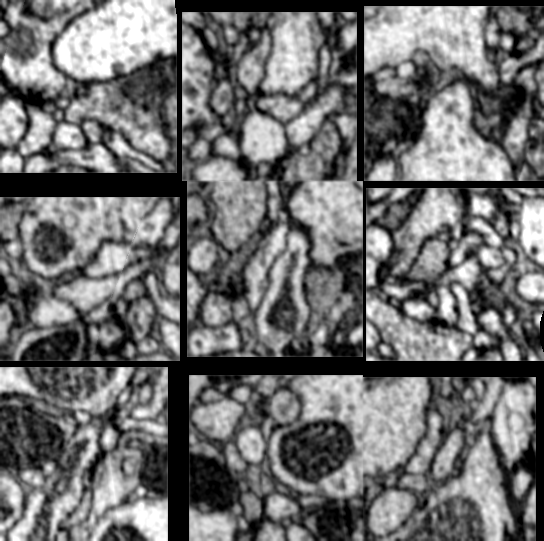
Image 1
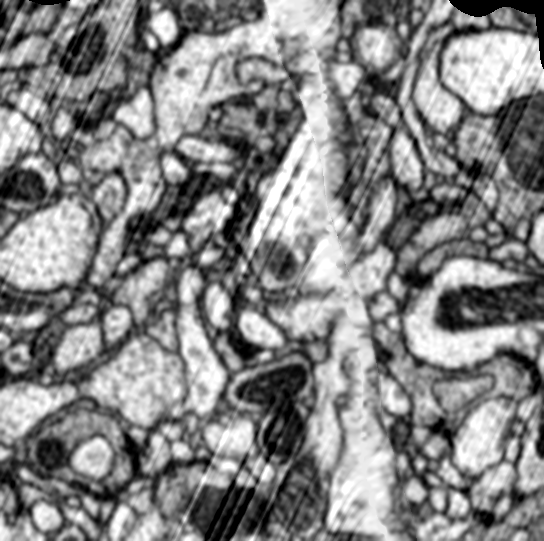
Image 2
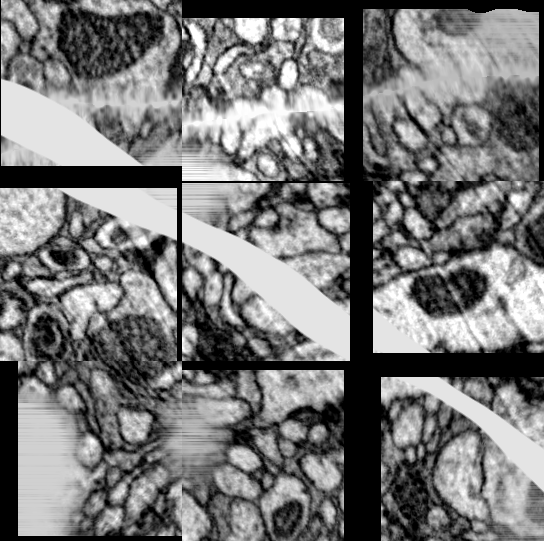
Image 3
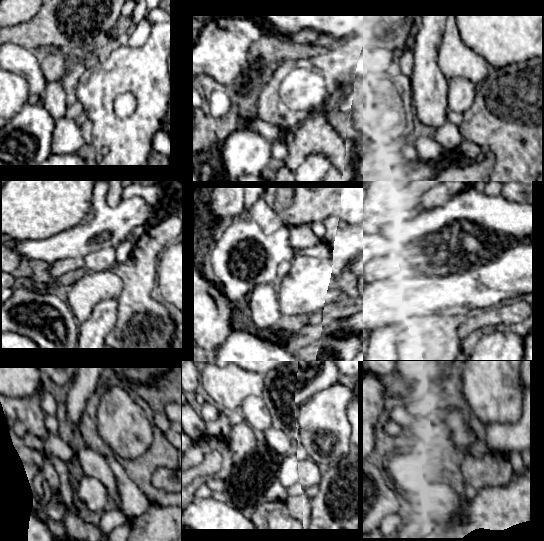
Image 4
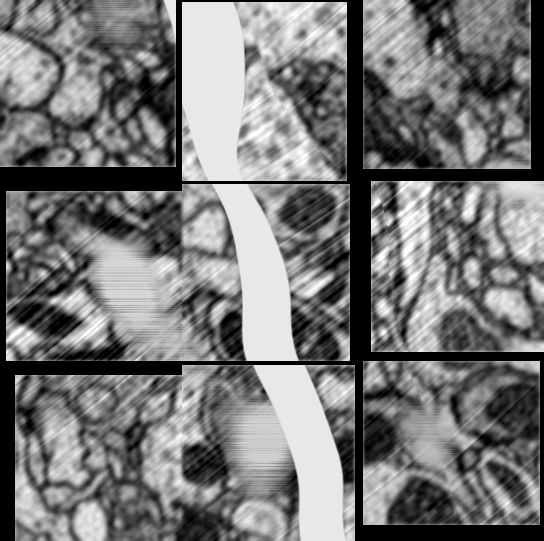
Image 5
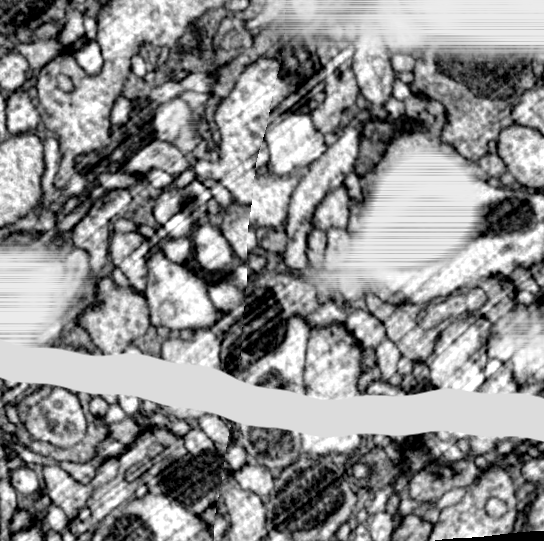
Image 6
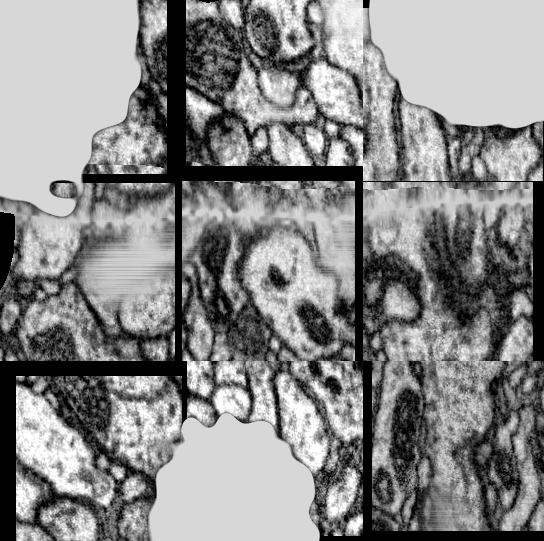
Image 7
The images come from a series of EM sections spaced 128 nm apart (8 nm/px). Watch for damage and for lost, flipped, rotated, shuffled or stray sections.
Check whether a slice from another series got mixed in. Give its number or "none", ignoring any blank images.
7

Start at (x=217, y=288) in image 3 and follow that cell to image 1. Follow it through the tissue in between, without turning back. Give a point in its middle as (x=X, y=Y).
(x=52, y=311)

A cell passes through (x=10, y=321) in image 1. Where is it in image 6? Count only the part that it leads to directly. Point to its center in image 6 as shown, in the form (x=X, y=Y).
(x=178, y=209)

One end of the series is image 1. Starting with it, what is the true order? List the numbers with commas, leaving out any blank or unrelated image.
1, 5, 2, 6, 4, 3

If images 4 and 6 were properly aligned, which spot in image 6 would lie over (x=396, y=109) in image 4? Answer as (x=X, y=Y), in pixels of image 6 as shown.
(x=340, y=71)

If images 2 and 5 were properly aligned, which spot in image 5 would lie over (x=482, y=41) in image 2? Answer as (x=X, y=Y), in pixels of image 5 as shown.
(x=25, y=35)

